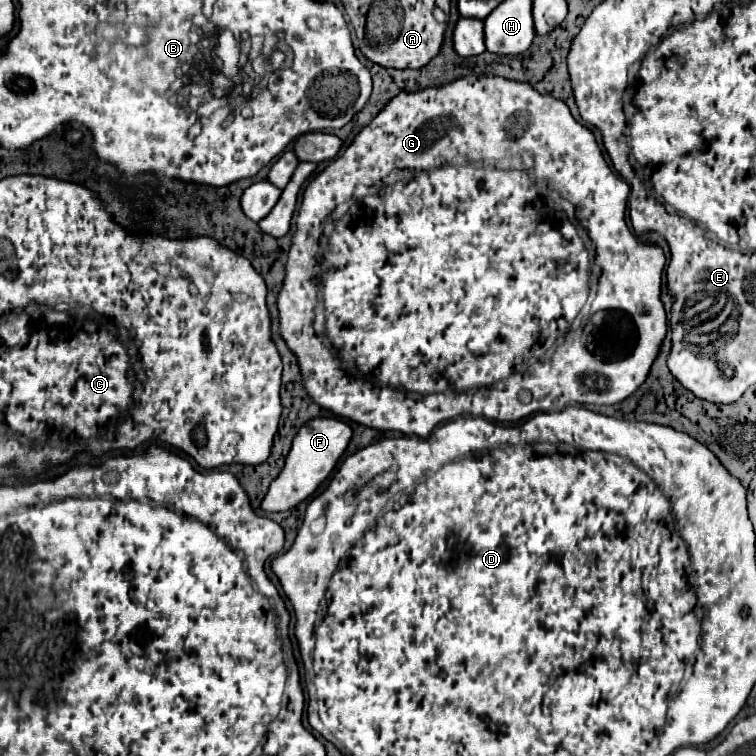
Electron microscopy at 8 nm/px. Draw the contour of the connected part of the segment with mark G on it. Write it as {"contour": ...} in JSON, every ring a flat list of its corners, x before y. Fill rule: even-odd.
{"contour":[[484,74,484,76,464,76,464,78,456,78,456,80,452,80,452,82,448,82,448,84,442,84,442,86,434,86,434,88,424,88,424,90,416,90,416,92,400,92,400,94,398,94,398,96,394,96,394,98,392,98,392,100,390,100,390,102,388,102,388,104,386,104,386,106,384,106,384,108,382,108,382,110,380,110,380,112,378,112,378,114,376,114,376,118,374,118,374,120,372,120,372,122,370,122,370,124,368,124,368,126,364,126,364,128,362,128,362,130,360,130,360,132,358,132,358,134,356,134,356,138,354,138,354,142,352,142,352,144,350,144,350,146,348,146,348,148,346,148,346,150,344,150,344,154,342,154,342,156,336,156,336,158,334,158,334,160,332,160,332,162,330,162,330,164,328,164,328,166,326,166,326,168,324,168,324,170,322,170,322,172,320,172,320,174,318,174,318,176,316,176,316,178,314,178,314,180,312,180,312,182,310,182,310,184,308,184,308,186,306,186,306,190,304,190,304,196,302,196,302,206,300,206,300,208,299,208,299,210,298,210,298,215,297,215,297,219,296,219,296,234,294,234,294,240,292,240,292,243,291,243,291,246,290,246,290,249,289,249,289,252,288,252,288,258,287,258,287,262,286,262,286,265,285,265,285,273,286,273,286,275,285,275,285,278,284,278,284,286,282,286,282,290,280,290,280,294,278,294,278,310,280,310,280,336,282,336,282,340,284,340,284,342,286,342,286,346,288,346,288,348,290,348,290,350,292,350,292,352,294,352,294,356,296,356,296,360,298,360,298,366,300,366,300,372,302,372,302,382,304,382,304,390,306,390,306,392,308,392,308,396,310,396,310,398,312,398,312,402,314,402,314,404,318,404,318,406,320,406,320,408,326,408,326,410,330,410,330,412,332,412,332,414,336,414,336,416,340,416,340,418,344,418,344,420,352,420,352,422,358,422,358,424,362,424,362,426,368,426,368,428,374,428,374,430,380,430,380,432,386,432,386,430,396,430,396,432,402,432,402,434,414,434,414,436,420,436,420,438,426,438,426,436,428,436,428,434,430,434,430,432,432,432,432,428,422,428,422,416,428,416,428,414,426,414,426,408,428,408,428,402,430,402,430,394,446,394,446,392,454,392,454,398,456,398,456,402,448,402,448,406,442,406,442,408,444,408,444,410,442,410,442,416,444,416,444,418,454,418,454,416,460,416,460,414,466,414,466,412,468,412,468,410,466,410,466,408,468,408,468,400,470,400,470,414,474,414,474,416,484,416,484,418,488,418,488,420,494,420,494,422,518,422,518,420,522,420,522,418,526,418,526,416,530,416,530,414,532,414,532,412,556,412,556,410,560,410,560,408,564,408,564,406,571,406,571,405,596,405,596,406,608,406,608,405,613,405,613,404,618,404,618,402,622,402,622,400,626,400,626,398,628,398,628,396,632,396,632,394,634,394,634,392,636,392,636,390,638,390,638,388,640,388,640,386,642,386,642,384,644,384,644,382,646,382,646,376,648,376,648,372,650,372,650,368,652,368,652,364,654,364,654,360,656,360,656,356,658,356,658,352,660,352,660,346,662,346,662,342,664,342,664,338,666,338,666,310,664,310,664,304,662,304,662,300,660,300,660,286,662,286,662,268,664,268,664,262,666,262,666,258,664,258,664,252,662,252,662,248,660,248,660,246,656,246,656,244,652,244,652,242,648,242,648,240,642,240,642,238,640,238,640,236,636,236,636,234,634,234,634,232,630,232,630,228,628,228,628,226,626,226,626,218,624,218,624,212,626,212,626,200,628,200,628,194,630,194,630,186,628,186,628,184,626,184,626,182,624,182,624,180,622,180,622,178,618,178,618,176,616,176,616,174,614,174,614,172,612,172,612,170,610,170,610,168,608,168,608,164,606,164,606,160,604,160,604,156,602,156,602,150,600,150,600,148,598,148,598,144,596,144,596,138,594,138,594,134,592,134,592,132,590,132,590,130,588,130,588,128,586,128,586,126,582,126,582,124,578,124,578,122,576,122,576,120,574,120,574,118,572,118,572,114,570,114,570,108,568,108,568,106,566,106,566,104,564,104,564,100,560,100,560,98,546,98,546,96,544,96,544,94,540,94,540,92,538,92,538,90,534,90,534,86,532,86,532,84,528,84,528,82,516,82,516,80,510,80,510,78,502,78,502,76,488,76,488,74],[394,168,410,168,410,170,412,170,412,176,408,176,408,178,402,178,402,180,398,180,398,182,394,182,394,184,392,184,392,186,382,186,382,188,386,188,386,190,390,190,390,192,378,192,378,194,376,194,376,200,378,200,378,204,376,204,376,212,372,212,372,216,370,216,370,220,368,220,368,222,350,222,350,220,344,220,344,218,338,218,338,220,332,220,332,226,334,226,334,230,332,230,332,232,330,232,330,234,328,234,328,240,326,240,326,246,324,246,324,252,321,252,321,251,320,251,320,236,322,236,322,232,324,232,324,222,326,222,326,220,330,220,330,212,332,212,332,208,334,208,334,206,336,206,336,204,340,204,340,202,346,202,346,200,348,200,348,198,350,198,350,194,352,194,352,192,354,192,354,188,356,188,356,184,366,184,366,186,376,186,376,184,380,184,380,182,382,182,382,180,384,180,384,178,386,178,386,176,388,176,388,174,390,174,390,172,392,172,392,170,394,170],[538,176,541,176,541,177,540,177,540,178,542,178,542,182,545,182,545,183,546,183,546,184,547,184,547,185,548,185,548,186,550,186,550,188,552,188,552,190,556,190,556,192,558,192,558,194,560,194,560,196,562,196,562,198,566,198,566,200,570,200,570,202,572,202,572,204,574,204,574,206,576,206,576,218,578,218,578,220,580,220,580,226,582,226,582,228,586,228,586,230,588,230,588,234,590,234,590,238,592,238,592,240,594,240,594,242,596,242,596,248,598,248,598,252,596,252,596,258,592,258,592,254,590,254,590,250,588,250,588,246,586,246,586,242,584,242,584,240,582,240,582,238,580,238,580,234,578,234,578,226,576,226,576,224,574,224,574,222,572,222,572,220,570,220,570,218,568,218,568,216,566,216,566,214,564,214,564,212,562,212,562,208,560,208,560,206,558,206,558,204,556,204,556,202,554,202,554,200,552,200,552,198,550,198,550,196,548,196,548,194,550,194,550,188,548,188,548,186,546,186,546,184,544,184,544,186,540,186,540,184,538,184,538,182,536,182,536,180,534,180,534,179,535,179,535,178,537,178,537,177,538,177],[594,262,596,262,596,264,600,264,600,266,602,266,602,274,600,274,600,278,598,278,598,292,596,292,596,300,600,300,600,302,598,302,598,304,602,304,602,308,590,308,590,320,588,320,588,326,586,326,586,328,584,328,584,334,582,334,582,336,581,336,581,330,577,330,577,331,574,331,574,332,572,332,572,334,570,334,570,335,569,335,569,336,568,336,568,332,570,332,570,326,572,326,572,322,574,322,574,318,576,318,576,316,578,316,578,312,580,312,580,310,582,310,582,306,584,306,584,304,586,304,586,300,588,300,588,294,590,294,590,282,592,282,592,280,590,280,590,274,592,274,592,264,594,264],[321,289,322,289,322,298,324,298,324,312,326,312,326,332,324,332,324,336,326,336,326,340,328,340,328,342,330,342,330,344,328,344,328,343,327,343,327,341,326,341,326,340,325,340,325,337,324,337,324,336,323,336,323,335,321,335,321,334,317,334,317,333,316,333,316,332,314,332,314,328,312,328,312,320,314,320,314,306,316,306,316,304,317,304,317,303,318,303,318,293,319,293,319,299,320,299,320,296,321,296],[548,348,554,348,554,354,551,354,551,357,550,357,550,359,546,359,546,360,545,360,545,363,536,363,536,362,542,362,542,358,544,358,544,354,546,354,546,350,548,350],[332,354,334,354,334,356,336,356,336,358,338,358,338,360,340,360,340,362,338,362,338,364,336,364,336,362,334,362,334,356,332,356],[346,364,348,364,348,366,350,366,350,368,354,368,354,372,358,372,358,374,360,374,360,378,356,378,356,380,354,380,354,376,352,376,352,372,350,372,350,370,348,370,348,368,346,368],[520,390,530,390,530,392,532,392,532,402,528,402,528,404,524,404,524,402,520,402,520,400,518,400,518,392,520,392]]}

